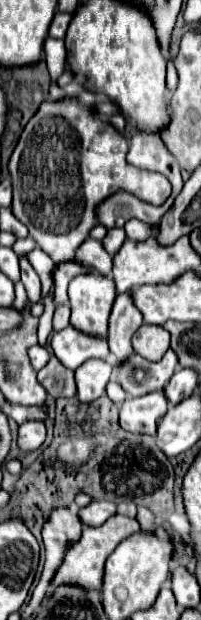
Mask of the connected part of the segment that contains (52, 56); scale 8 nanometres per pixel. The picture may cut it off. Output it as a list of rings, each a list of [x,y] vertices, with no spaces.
[[[46,39],[44,41],[44,59],[48,63],[48,71],[50,71],[51,84],[49,88],[49,94],[53,101],[60,100],[60,97],[52,97],[52,95],[62,95],[65,91],[60,90],[56,84],[56,77],[60,73],[64,73],[64,41],[62,39]]]

